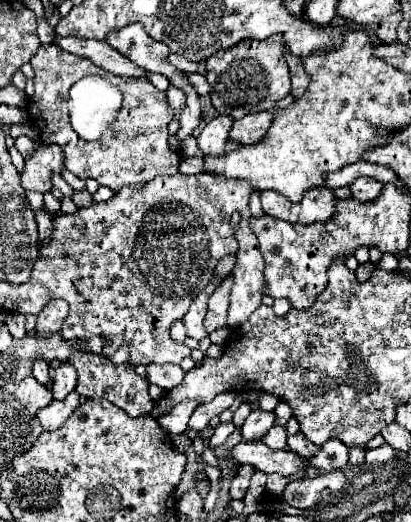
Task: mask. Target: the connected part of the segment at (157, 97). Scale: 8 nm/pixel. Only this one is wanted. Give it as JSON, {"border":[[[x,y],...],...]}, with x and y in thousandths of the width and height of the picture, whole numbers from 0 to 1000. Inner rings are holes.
{"border":[[[100,86],[75,113],[75,125],[85,136],[85,178],[66,193],[71,232],[85,236],[85,243],[95,247],[95,262],[105,266],[105,274],[134,274],[148,282],[158,324],[168,324],[178,335],[197,343],[221,339],[241,354],[255,354],[285,370],[294,358],[348,358],[382,335],[436,331],[440,305],[426,289],[411,285],[406,270],[406,239],[423,218],[401,190],[401,174],[387,174],[348,148],[285,148],[265,144],[260,136],[251,140],[251,132],[241,132],[217,113],[173,105],[134,86]],[[229,136],[231,144],[241,140],[285,159],[299,178],[299,201],[285,213],[285,224],[255,247],[255,255],[236,266],[236,274],[207,274],[207,266],[197,266],[168,236],[163,182],[168,167],[187,151],[226,144]]]}

